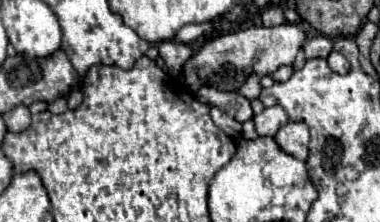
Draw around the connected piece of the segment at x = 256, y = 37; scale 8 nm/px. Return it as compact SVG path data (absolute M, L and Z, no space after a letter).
M280 24L274 28L244 28L238 32L222 34L208 40L192 58L184 64L184 80L190 90L200 90L202 86L216 86L220 90L238 90L244 80L254 72L260 76L274 74L278 66L288 66L294 62L298 50L306 42L306 34L298 24Z

